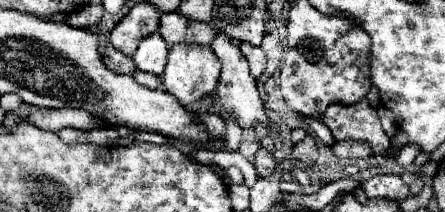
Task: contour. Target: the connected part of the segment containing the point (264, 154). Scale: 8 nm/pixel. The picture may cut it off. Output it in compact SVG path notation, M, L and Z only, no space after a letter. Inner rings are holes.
M258 148L254 166L258 170L258 176L270 176L276 170L276 160L274 160L274 156L266 148Z

